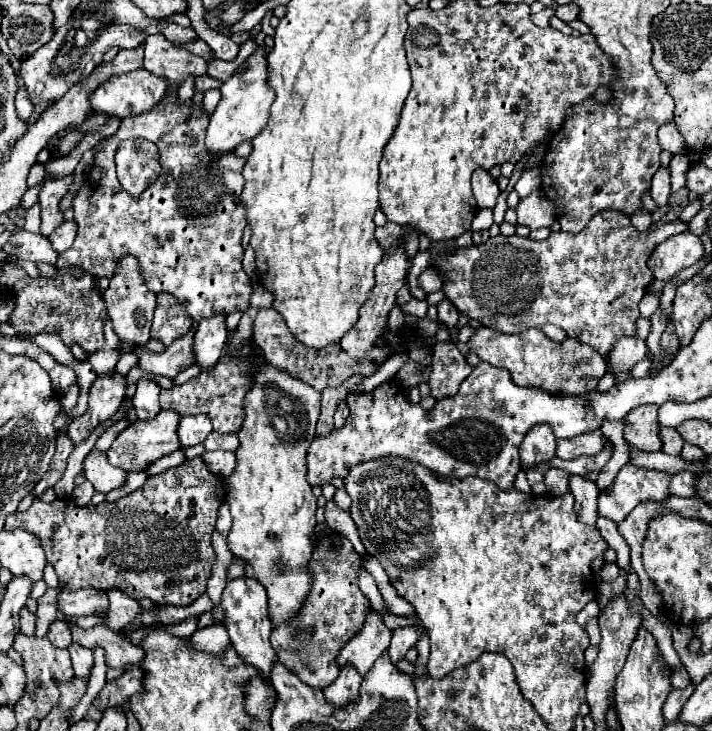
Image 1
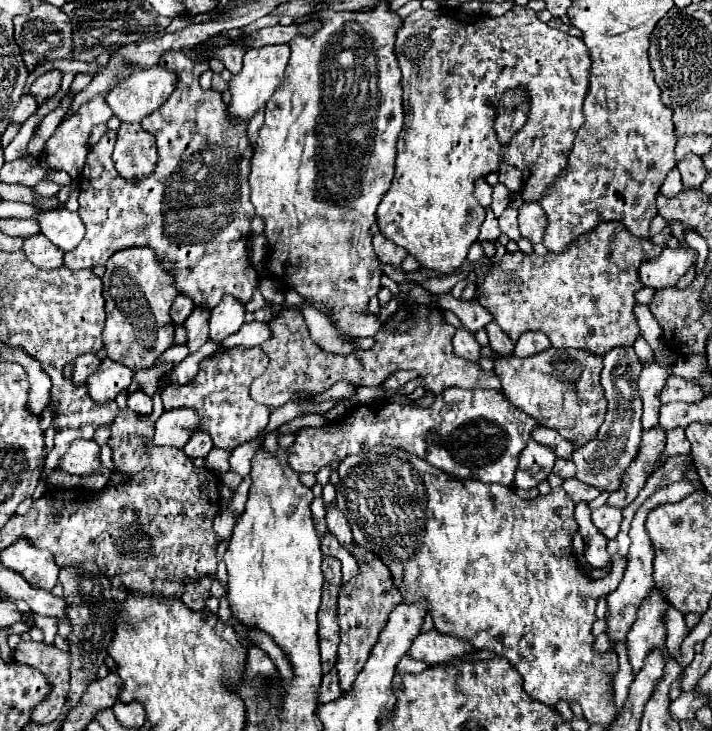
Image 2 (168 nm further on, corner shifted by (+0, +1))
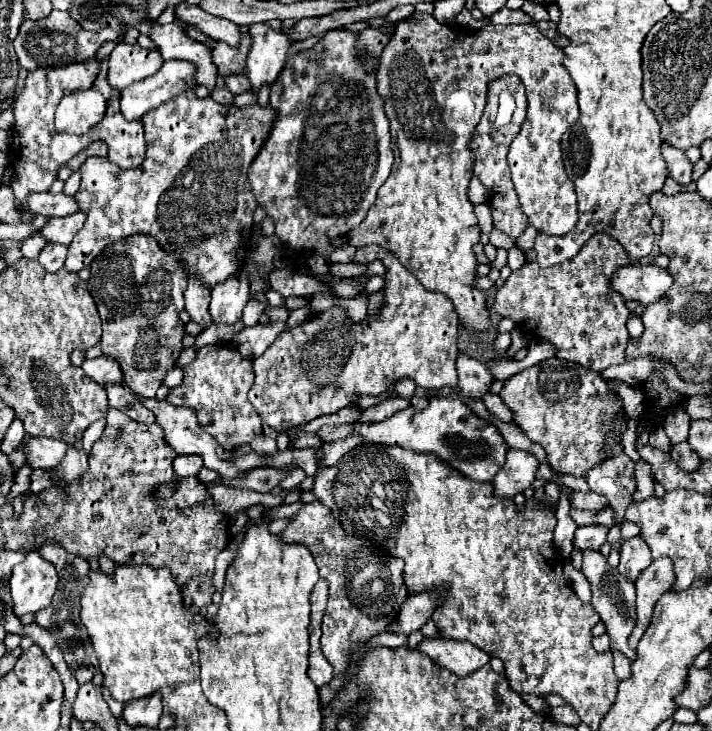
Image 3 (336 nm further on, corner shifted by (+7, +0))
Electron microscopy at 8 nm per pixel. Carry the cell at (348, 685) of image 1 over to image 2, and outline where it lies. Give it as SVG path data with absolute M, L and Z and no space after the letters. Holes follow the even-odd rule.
M355 546L351 550L355 560L359 562L359 576L353 578L351 582L343 584L339 590L339 626L341 626L341 642L339 642L339 652L337 652L337 672L339 672L339 688L341 692L349 692L353 686L353 680L361 672L369 652L373 650L373 644L377 644L379 632L385 628L389 612L401 604L401 594L393 586L391 572L389 568L369 550Z

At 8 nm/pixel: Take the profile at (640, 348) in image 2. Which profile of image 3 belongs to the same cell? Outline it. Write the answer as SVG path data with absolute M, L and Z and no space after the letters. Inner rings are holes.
M630 315L628 319L628 333L632 339L640 339L642 337L642 331L644 331L644 325L642 325L642 317L636 317L636 315Z

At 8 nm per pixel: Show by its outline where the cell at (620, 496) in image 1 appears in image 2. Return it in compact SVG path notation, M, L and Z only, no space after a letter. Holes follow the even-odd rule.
M603 504L601 508L593 510L593 524L607 536L607 538L615 538L619 532L619 524L621 524L621 510Z

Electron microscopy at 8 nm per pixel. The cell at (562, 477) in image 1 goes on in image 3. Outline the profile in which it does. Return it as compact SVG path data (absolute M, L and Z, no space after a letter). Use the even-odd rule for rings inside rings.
M574 491L572 493L572 507L576 509L590 509L590 511L598 511L598 509L606 509L606 497L598 495L598 493L580 493Z

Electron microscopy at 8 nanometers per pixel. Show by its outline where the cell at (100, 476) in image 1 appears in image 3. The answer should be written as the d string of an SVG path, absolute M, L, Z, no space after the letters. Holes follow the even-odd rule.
M26 435L18 449L26 451L26 465L32 469L44 469L54 471L60 461L64 459L64 453L68 449L66 443L56 439L44 439L44 437L32 437Z

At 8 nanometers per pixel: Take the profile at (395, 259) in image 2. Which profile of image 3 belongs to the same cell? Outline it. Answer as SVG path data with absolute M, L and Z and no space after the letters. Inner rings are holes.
M344 245L340 249L336 249L336 253L330 253L330 265L332 263L350 263L354 259L356 249L352 245Z

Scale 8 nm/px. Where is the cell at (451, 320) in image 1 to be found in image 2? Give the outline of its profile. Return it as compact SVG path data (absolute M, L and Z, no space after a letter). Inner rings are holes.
M465 326L457 328L457 332L453 336L453 350L455 350L457 356L477 362L479 360L479 348L481 346L475 342L473 332L469 332Z

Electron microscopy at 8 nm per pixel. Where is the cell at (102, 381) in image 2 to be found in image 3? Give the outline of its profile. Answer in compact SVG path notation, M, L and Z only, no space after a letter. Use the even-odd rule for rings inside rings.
M98 357L98 359L86 359L82 363L82 369L84 373L100 383L100 385L106 385L106 383L122 383L122 371L120 371L120 365L118 361L114 361L112 357Z

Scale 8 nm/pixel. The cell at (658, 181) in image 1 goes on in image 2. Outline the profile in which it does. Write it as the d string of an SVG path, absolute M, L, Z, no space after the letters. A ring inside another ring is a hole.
M673 168L669 170L669 176L665 178L665 182L661 184L661 194L665 196L675 196L677 192L683 190L683 184L681 184L681 176L679 176L679 170Z

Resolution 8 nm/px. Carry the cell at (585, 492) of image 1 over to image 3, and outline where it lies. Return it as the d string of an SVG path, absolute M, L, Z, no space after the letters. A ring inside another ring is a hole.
M584 551L584 563L582 563L582 573L586 575L586 579L590 581L592 587L592 607L598 613L600 621L606 625L606 633L610 635L610 649L622 653L624 657L630 659L630 663L634 663L636 651L632 651L628 647L628 637L634 629L634 621L636 621L636 589L632 581L626 581L626 577L622 577L618 573L618 569L612 569L606 561L606 557L600 551Z

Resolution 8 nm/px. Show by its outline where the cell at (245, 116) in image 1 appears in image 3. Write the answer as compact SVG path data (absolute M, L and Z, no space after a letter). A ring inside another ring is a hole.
M254 23L248 29L252 39L252 49L246 57L246 75L256 93L264 83L274 83L284 67L286 53L290 49L290 39L266 23Z

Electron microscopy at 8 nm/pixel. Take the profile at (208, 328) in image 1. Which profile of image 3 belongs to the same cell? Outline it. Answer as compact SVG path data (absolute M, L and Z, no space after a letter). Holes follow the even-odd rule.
M244 271L234 273L230 281L222 281L222 285L214 285L210 315L214 323L236 323L242 317L242 309L250 301L250 281Z

